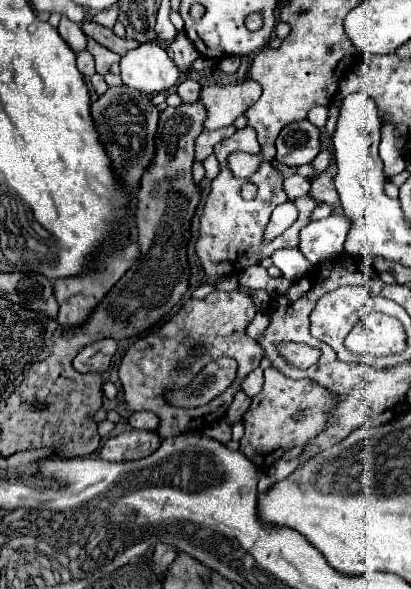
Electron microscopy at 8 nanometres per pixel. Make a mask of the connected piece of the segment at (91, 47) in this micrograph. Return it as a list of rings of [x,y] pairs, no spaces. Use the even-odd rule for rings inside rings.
[[[88,38],[88,48],[86,48],[86,50],[94,56],[96,72],[102,74],[102,76],[106,76],[106,74],[110,72],[110,66],[112,66],[114,62],[120,62],[120,56],[118,56],[118,54],[114,54],[114,52],[110,52],[108,48],[100,46],[100,44],[94,42],[92,38]]]

